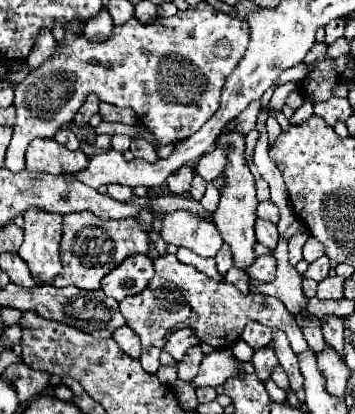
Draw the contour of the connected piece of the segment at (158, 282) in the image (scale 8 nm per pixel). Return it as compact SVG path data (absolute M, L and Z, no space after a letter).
M156 255L154 257L154 277L150 287L142 291L140 295L128 297L120 303L120 313L126 317L126 325L136 331L136 335L142 341L142 347L164 347L168 341L168 335L174 329L192 327L196 331L196 337L202 343L212 345L214 349L228 349L232 347L248 321L262 323L270 329L282 329L288 333L290 347L294 353L302 353L308 349L308 343L296 325L296 319L292 313L286 311L286 307L276 297L266 295L242 295L232 283L226 281L214 281L208 275L200 273L192 265L180 263L174 255Z

